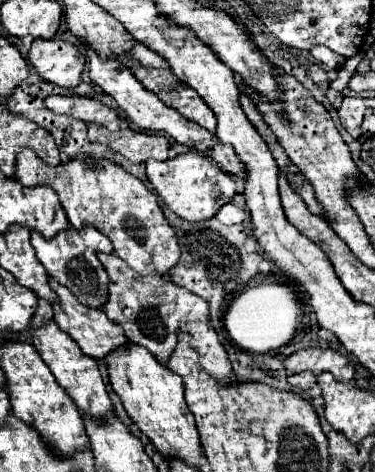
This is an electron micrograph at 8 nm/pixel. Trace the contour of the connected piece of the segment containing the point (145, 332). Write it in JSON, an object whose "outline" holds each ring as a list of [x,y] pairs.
{"outline":[[[99,253],[99,261],[103,263],[109,275],[109,297],[103,305],[103,311],[109,319],[119,323],[125,329],[129,341],[147,347],[163,365],[171,357],[175,347],[177,331],[185,331],[191,335],[193,349],[201,355],[201,365],[207,373],[219,381],[231,379],[231,365],[227,359],[227,351],[219,343],[219,337],[211,325],[209,305],[199,295],[177,287],[169,277],[151,273],[151,275],[137,275],[125,261],[121,261],[115,253]]]}

